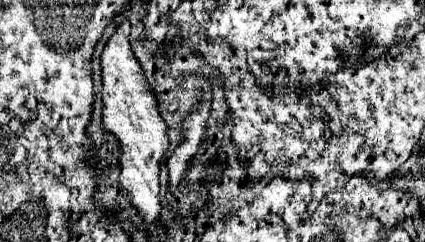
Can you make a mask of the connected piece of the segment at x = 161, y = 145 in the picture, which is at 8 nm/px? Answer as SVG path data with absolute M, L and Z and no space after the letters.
M123 21L107 41L101 55L101 79L103 79L103 131L115 135L119 143L119 189L137 209L145 223L161 223L159 201L159 169L161 159L169 149L167 123L157 111L157 99L149 91L143 69L139 67L129 47L131 23Z

